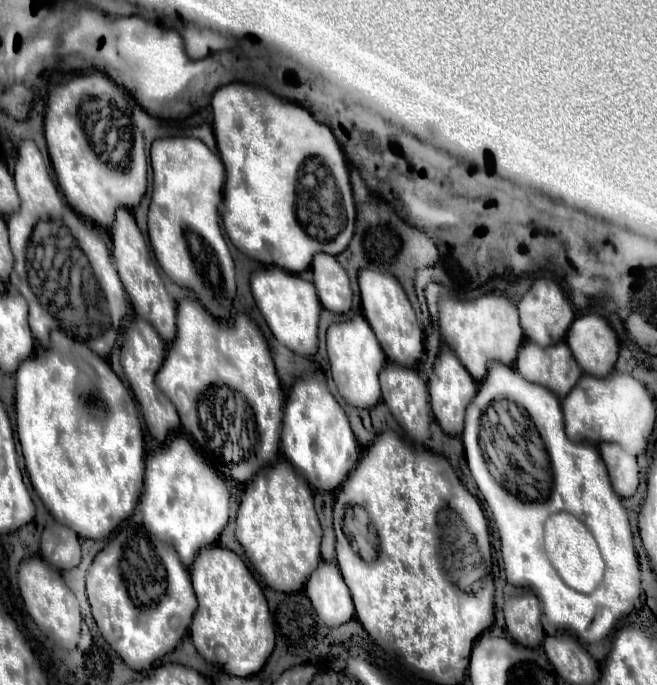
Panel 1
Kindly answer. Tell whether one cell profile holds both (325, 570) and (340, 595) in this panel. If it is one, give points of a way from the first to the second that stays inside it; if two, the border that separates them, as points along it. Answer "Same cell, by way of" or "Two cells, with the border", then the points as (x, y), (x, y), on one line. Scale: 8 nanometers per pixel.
Same cell, by way of (335, 583)

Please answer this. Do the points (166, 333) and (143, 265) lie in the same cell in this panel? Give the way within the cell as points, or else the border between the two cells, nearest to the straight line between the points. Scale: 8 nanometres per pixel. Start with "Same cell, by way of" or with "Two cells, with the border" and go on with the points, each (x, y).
Same cell, by way of (167, 311), (157, 283)

